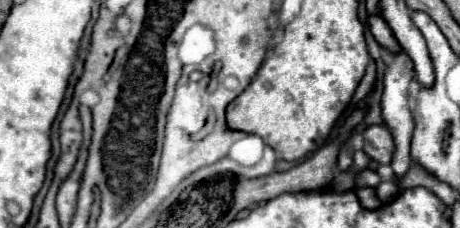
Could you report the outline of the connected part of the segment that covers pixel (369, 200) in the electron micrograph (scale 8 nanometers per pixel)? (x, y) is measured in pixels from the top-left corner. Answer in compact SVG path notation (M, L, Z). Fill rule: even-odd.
M356 189L356 193L358 193L358 199L362 201L362 207L366 207L366 209L376 209L376 207L380 207L382 203L380 203L380 199L376 197L376 191L374 189Z

